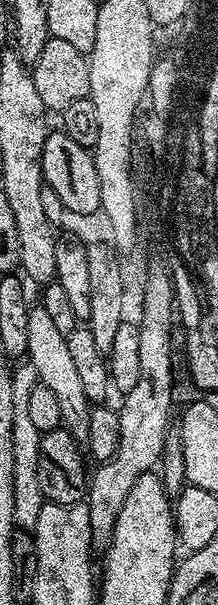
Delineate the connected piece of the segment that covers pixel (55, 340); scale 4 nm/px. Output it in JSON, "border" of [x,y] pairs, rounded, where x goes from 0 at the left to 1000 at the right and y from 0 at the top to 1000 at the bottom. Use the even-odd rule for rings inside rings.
{"border":[[[188,504],[147,506],[133,517],[133,570],[115,593],[161,608],[174,631],[197,633],[216,643],[261,651],[294,711],[321,714],[367,732],[394,731],[417,668],[390,656],[358,612],[317,583],[303,554],[266,549],[243,529],[225,526],[225,517],[206,517]]]}

